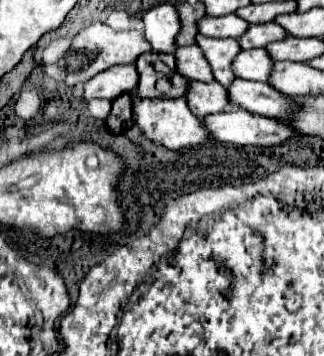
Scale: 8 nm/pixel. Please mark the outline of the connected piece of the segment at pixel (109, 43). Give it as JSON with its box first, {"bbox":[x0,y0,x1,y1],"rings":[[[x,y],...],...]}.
{"bbox":[70,22,150,80],"rings":[[[92,22],[74,36],[70,50],[70,54],[80,54],[82,50],[86,60],[90,54],[90,80],[116,64],[132,64],[150,46],[146,46],[142,32],[118,32],[102,22]]]}

